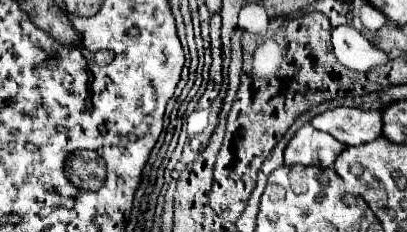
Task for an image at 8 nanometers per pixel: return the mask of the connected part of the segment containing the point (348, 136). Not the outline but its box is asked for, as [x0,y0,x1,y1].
[311,108,381,146]

